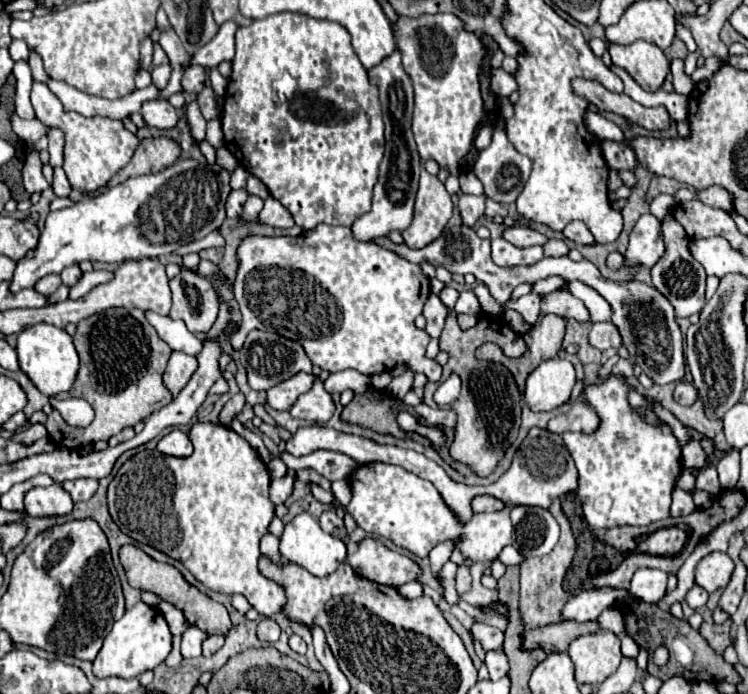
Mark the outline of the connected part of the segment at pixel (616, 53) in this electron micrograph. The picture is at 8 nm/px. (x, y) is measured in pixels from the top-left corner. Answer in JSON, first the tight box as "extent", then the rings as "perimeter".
{"extent":[608,40,670,92],"perimeter":[[[636,40],[630,46],[608,44],[608,52],[612,64],[624,68],[646,92],[656,92],[670,70],[664,52],[656,44],[644,40]]]}

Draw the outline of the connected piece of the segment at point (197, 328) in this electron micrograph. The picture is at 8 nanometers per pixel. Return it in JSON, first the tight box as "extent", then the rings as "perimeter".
{"extent":[170,270,218,332],"perimeter":[[[182,270],[170,280],[170,318],[184,320],[190,332],[208,332],[218,316],[218,298],[210,280]]]}

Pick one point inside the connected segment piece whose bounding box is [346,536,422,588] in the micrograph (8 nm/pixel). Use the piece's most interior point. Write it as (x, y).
(372, 560)

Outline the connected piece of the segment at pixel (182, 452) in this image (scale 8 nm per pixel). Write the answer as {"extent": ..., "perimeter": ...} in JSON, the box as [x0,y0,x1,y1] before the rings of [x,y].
{"extent":[156,430,192,458],"perimeter":[[[172,430],[170,434],[166,434],[164,438],[158,440],[156,444],[156,450],[162,452],[162,454],[168,454],[168,456],[178,456],[178,458],[186,458],[192,454],[192,442],[190,438],[180,432],[180,430]]]}

